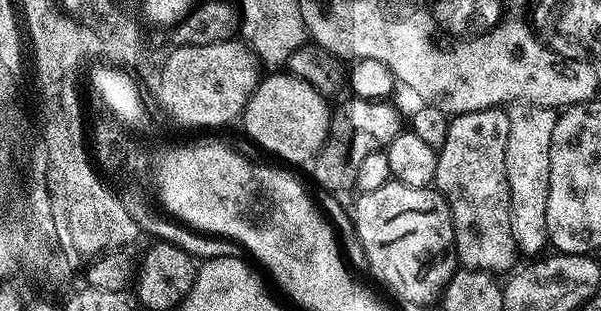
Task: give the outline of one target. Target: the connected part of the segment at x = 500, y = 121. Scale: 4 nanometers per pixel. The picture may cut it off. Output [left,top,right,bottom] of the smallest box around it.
[435,108,519,276]

